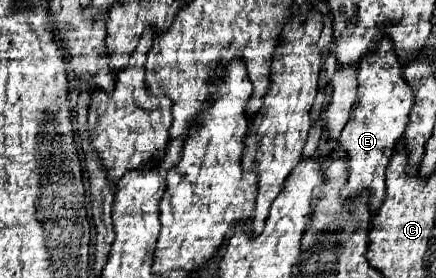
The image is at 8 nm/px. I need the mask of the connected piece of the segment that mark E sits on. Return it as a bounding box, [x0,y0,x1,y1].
[339,36,413,214]

